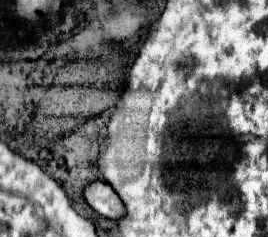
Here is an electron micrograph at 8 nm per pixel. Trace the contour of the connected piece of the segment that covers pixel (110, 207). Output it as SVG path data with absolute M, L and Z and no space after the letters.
M94 180L90 184L84 186L84 198L88 202L88 206L92 210L96 210L100 216L110 218L110 220L118 220L124 214L124 208L120 204L120 198L116 196L116 192L110 188L110 184L102 182L102 180Z

